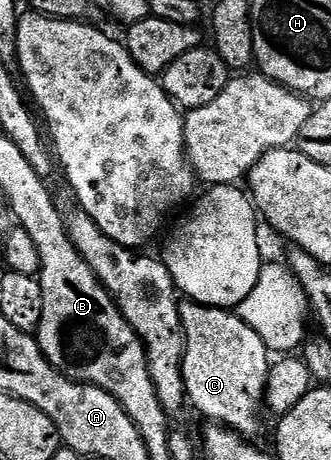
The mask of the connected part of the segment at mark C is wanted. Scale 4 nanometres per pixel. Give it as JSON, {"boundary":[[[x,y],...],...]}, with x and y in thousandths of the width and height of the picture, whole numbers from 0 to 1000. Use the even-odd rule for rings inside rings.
{"boundary":[[[559,657],[547,661],[547,707],[559,720],[559,776],[547,802],[568,876],[586,878],[622,904],[622,915],[677,922],[683,930],[701,930],[743,952],[764,952],[776,939],[776,893],[792,893],[801,841],[813,828],[813,754],[704,674]]]}

